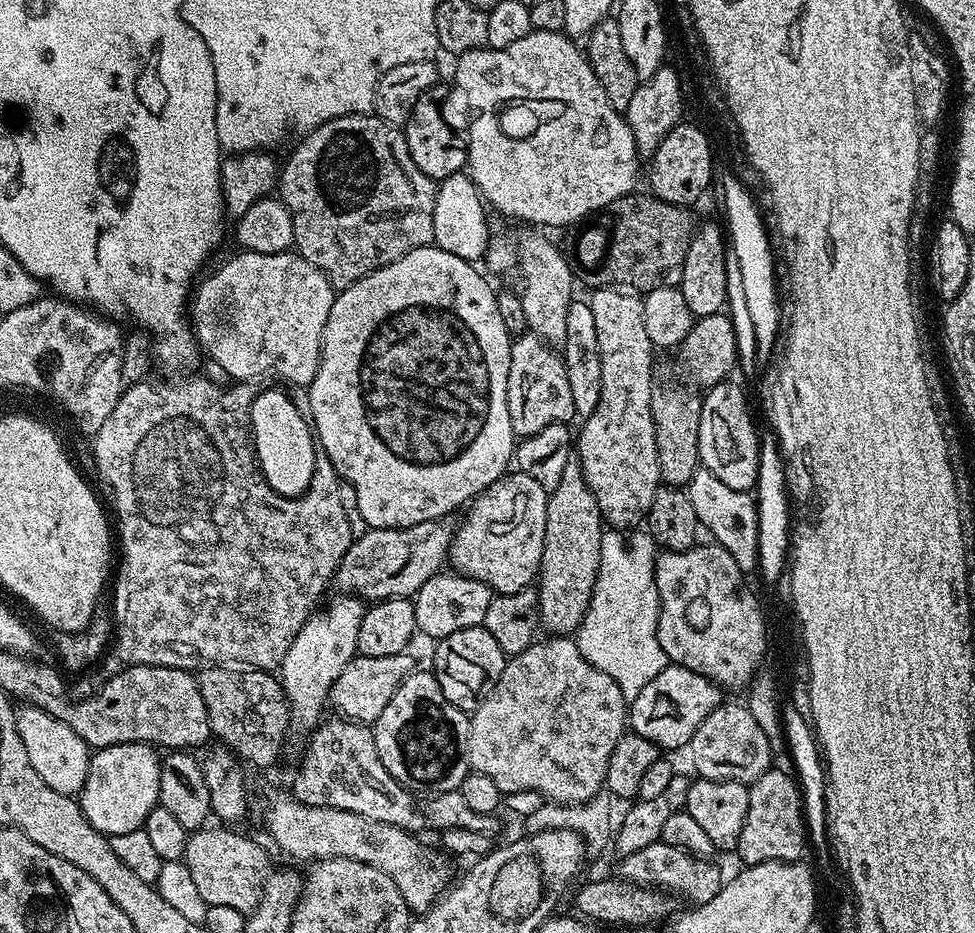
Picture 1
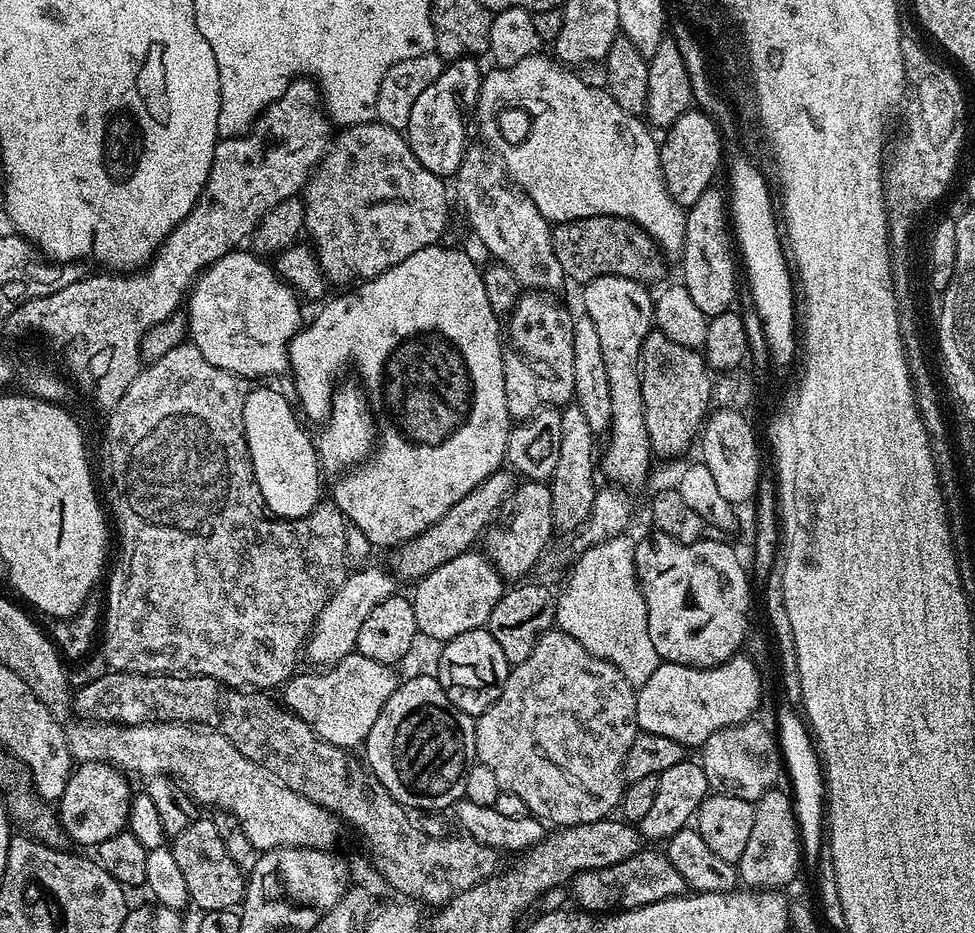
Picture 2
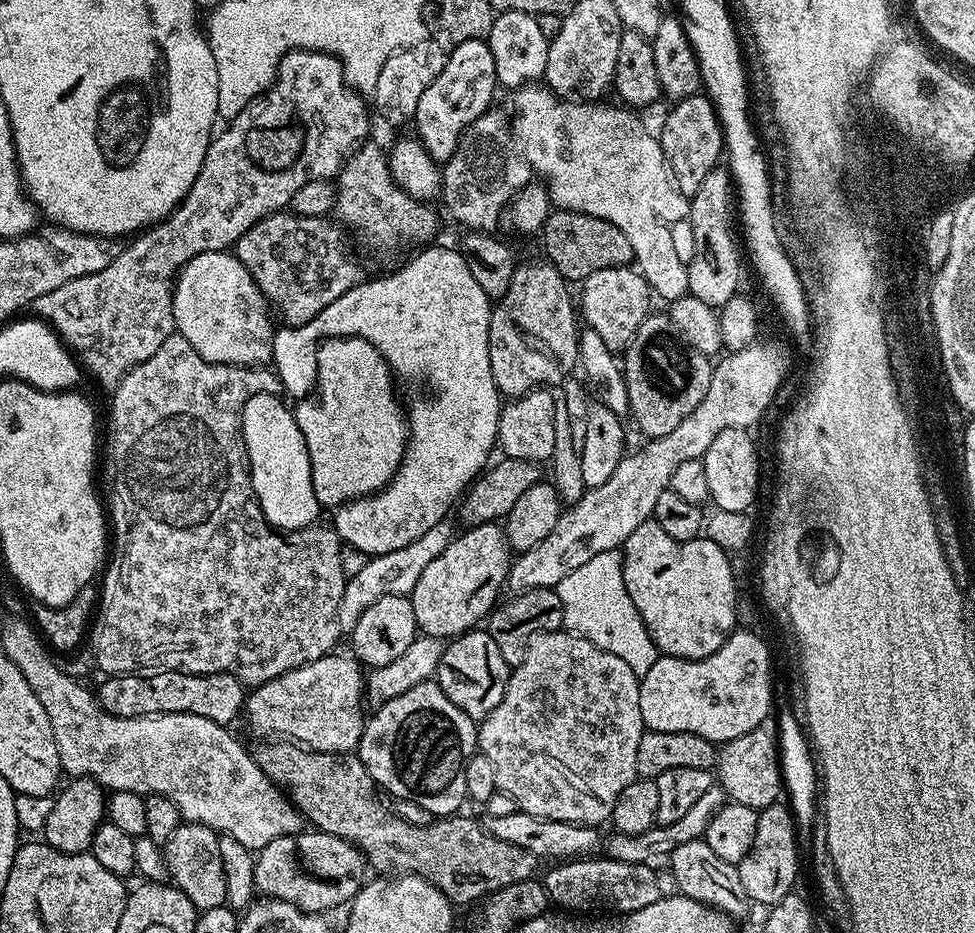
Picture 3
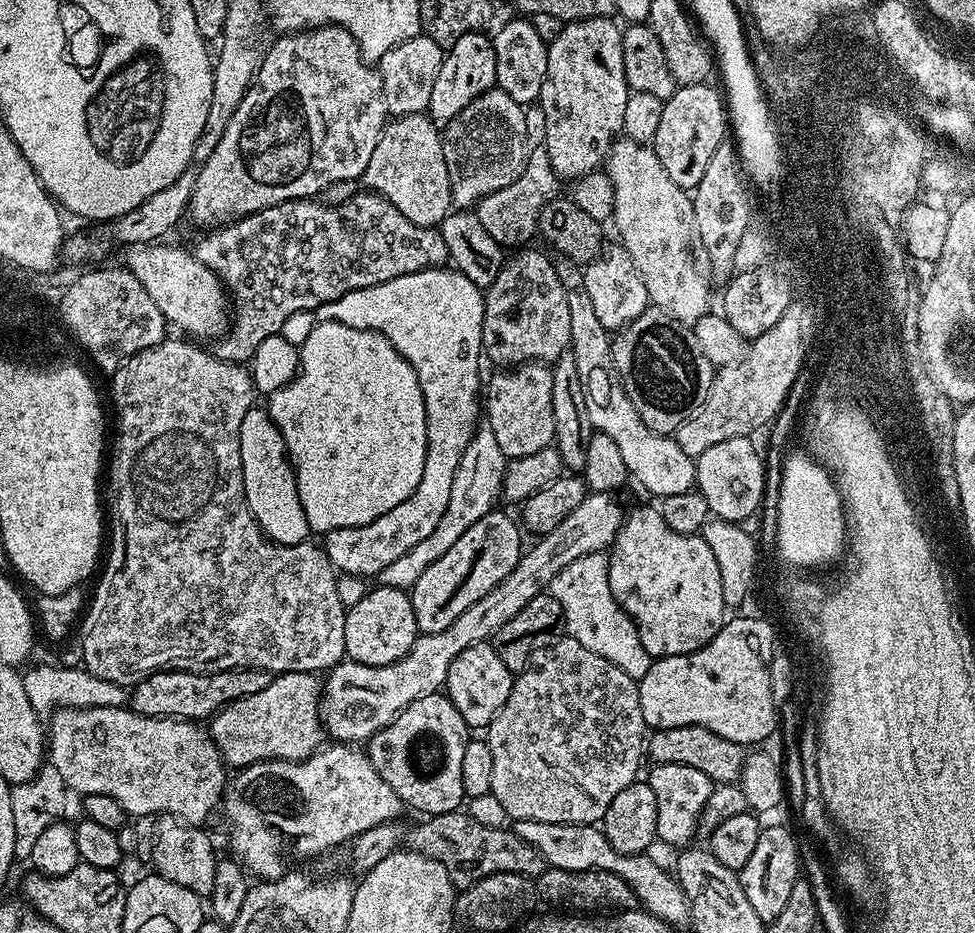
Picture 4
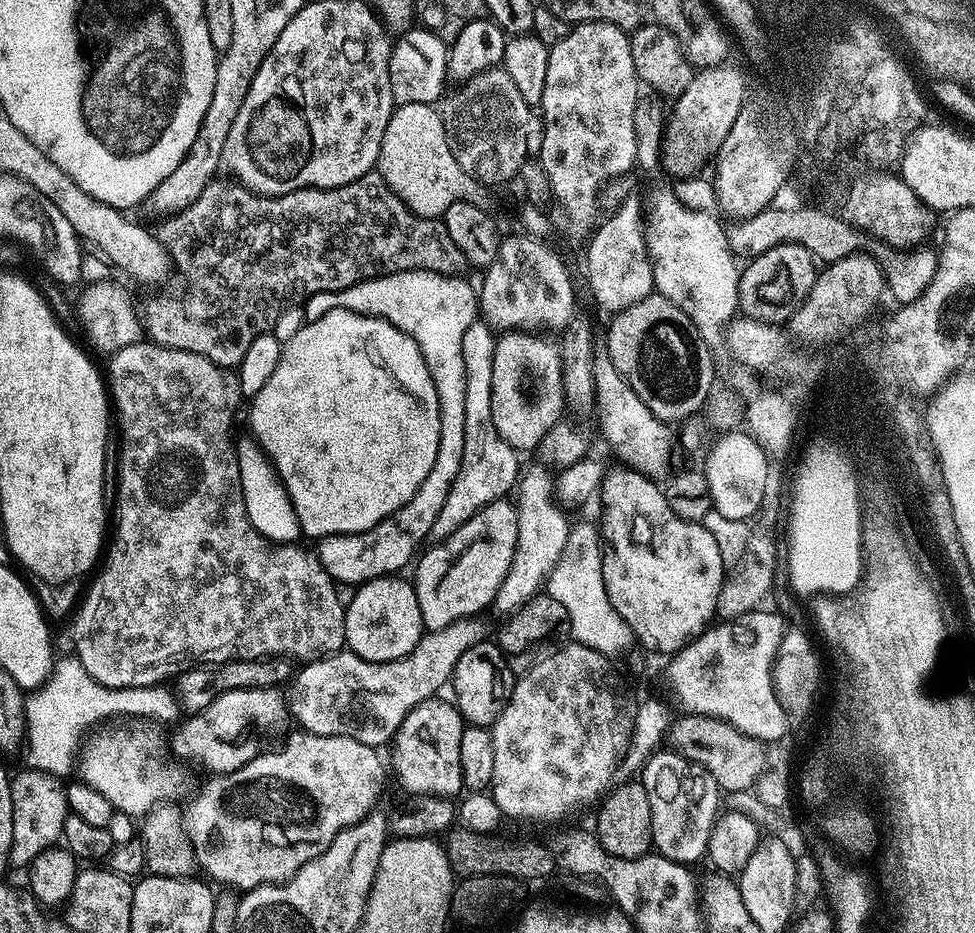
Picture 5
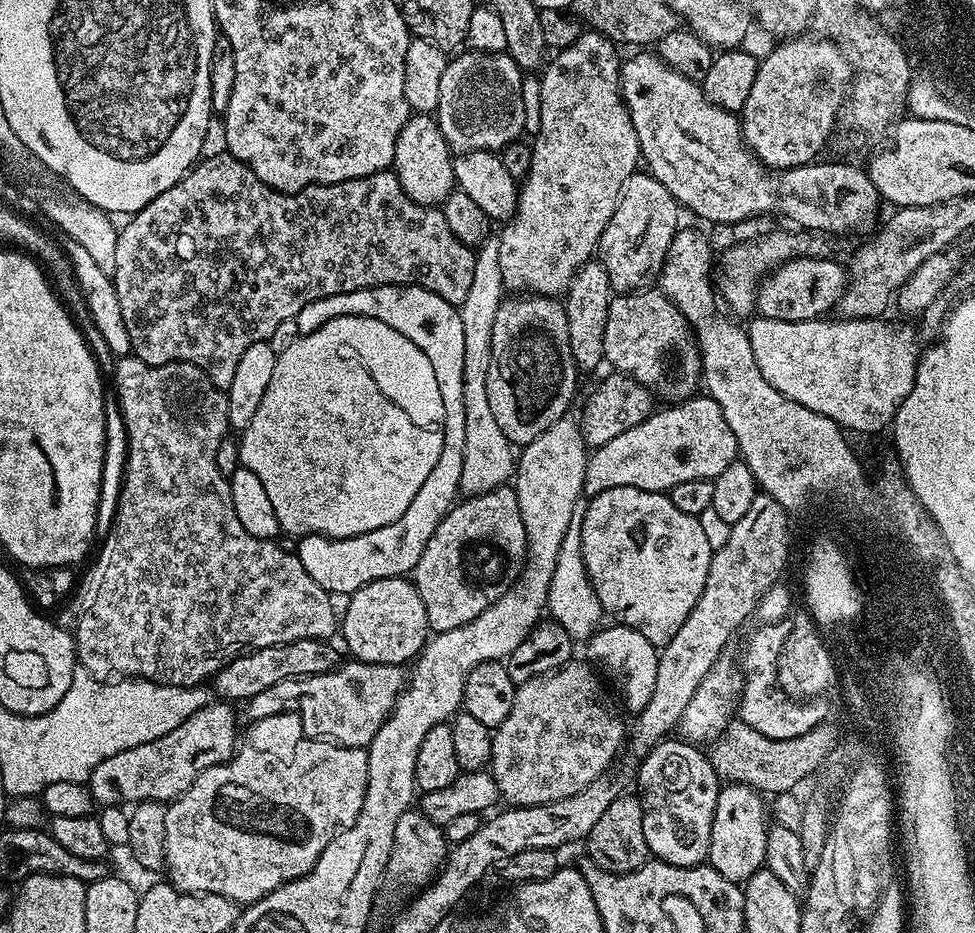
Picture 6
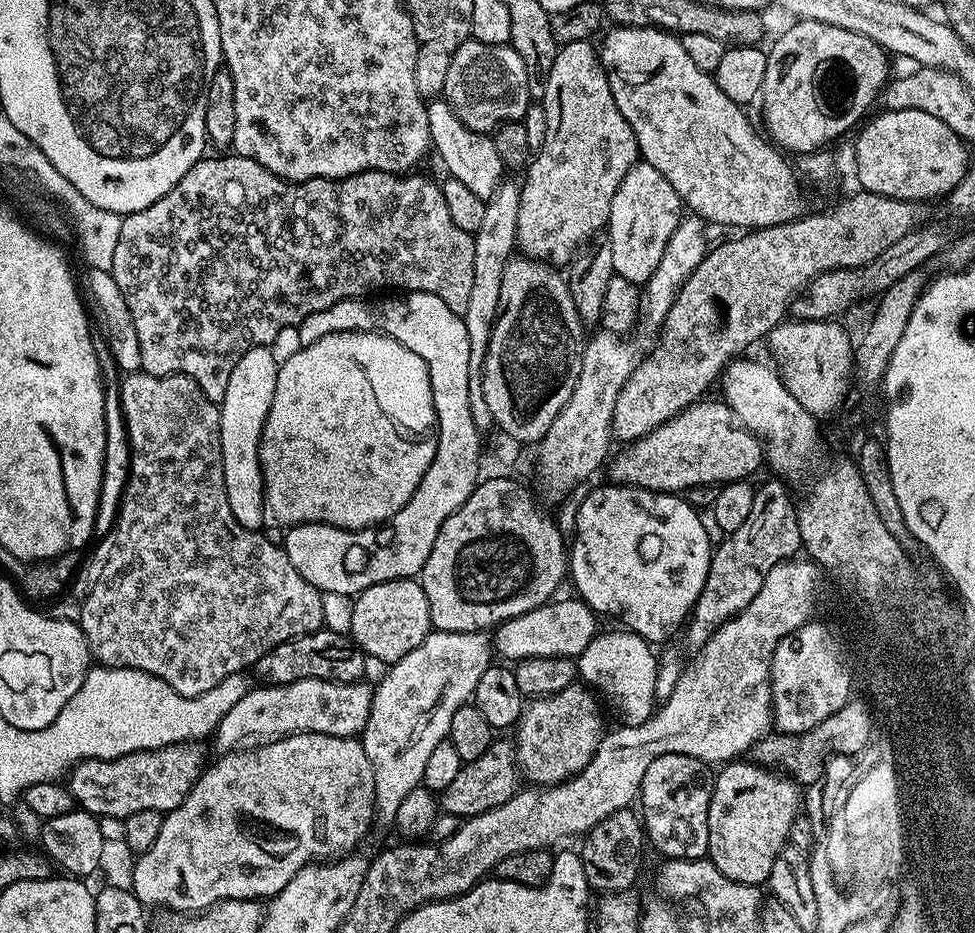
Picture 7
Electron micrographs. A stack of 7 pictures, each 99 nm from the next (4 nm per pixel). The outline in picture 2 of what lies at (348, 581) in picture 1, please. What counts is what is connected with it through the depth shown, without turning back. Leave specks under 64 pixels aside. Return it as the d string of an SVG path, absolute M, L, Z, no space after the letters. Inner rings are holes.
M501 470L490 474L490 478L474 486L474 490L470 490L470 494L462 498L462 502L454 502L454 506L450 506L450 510L446 510L446 514L438 518L436 524L431 524L429 528L422 530L422 534L415 536L413 540L399 545L391 553L393 554L391 571L401 581L418 582L426 574L438 570L438 566L446 566L450 558L458 558L462 553L469 551L475 545L472 543L476 539L477 543L491 528L493 520L500 515L500 507L508 501L508 495L517 483L517 477L511 471Z

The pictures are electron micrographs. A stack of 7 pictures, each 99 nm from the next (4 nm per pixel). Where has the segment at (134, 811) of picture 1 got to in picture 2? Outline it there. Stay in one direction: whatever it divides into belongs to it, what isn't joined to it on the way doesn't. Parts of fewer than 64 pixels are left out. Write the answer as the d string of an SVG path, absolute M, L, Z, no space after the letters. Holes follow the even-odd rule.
M77 763L58 801L58 819L65 837L71 843L73 840L76 844L95 846L125 831L128 808L132 805L134 795L134 788L128 785L128 780L129 777L113 764Z

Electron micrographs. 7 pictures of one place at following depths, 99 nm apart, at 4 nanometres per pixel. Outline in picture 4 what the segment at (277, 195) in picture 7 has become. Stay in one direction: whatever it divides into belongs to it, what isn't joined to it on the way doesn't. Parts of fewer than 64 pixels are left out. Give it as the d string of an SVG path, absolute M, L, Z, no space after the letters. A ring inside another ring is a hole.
M361 191L341 204L319 204L321 201L316 198L287 200L203 233L194 254L207 268L214 270L224 284L234 313L226 335L217 343L221 344L214 348L215 355L233 364L244 364L251 361L256 347L266 342L266 338L283 333L284 323L299 312L311 313L323 304L342 298L342 294L449 263L448 247L439 227L415 225L386 197L376 191Z

